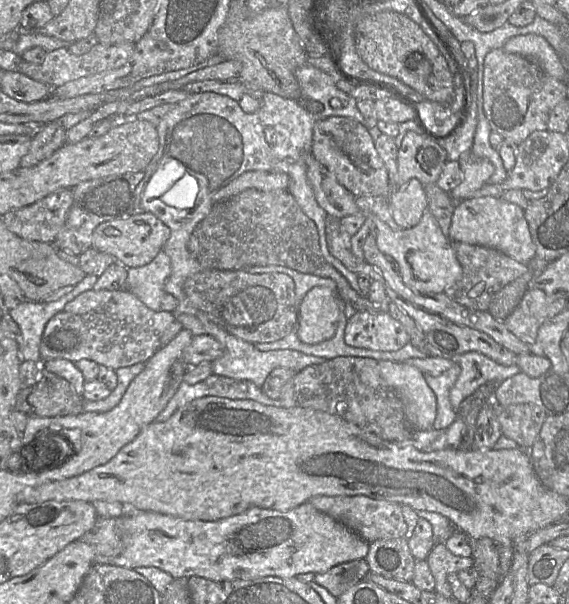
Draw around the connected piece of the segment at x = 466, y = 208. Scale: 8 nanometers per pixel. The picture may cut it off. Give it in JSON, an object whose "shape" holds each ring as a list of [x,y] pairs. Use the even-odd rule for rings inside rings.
{"shape":[[[501,197],[468,198],[455,203],[449,238],[453,242],[497,249],[523,264],[528,264],[536,255],[536,247],[530,234],[524,210]]]}

